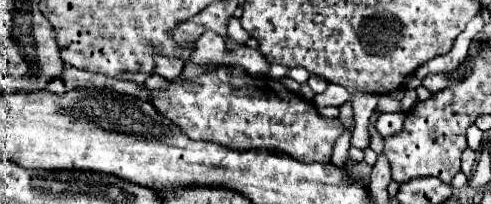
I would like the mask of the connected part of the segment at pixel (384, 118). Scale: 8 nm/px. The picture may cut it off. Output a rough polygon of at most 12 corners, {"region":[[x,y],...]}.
{"region":[[405,111],[383,113],[375,129],[385,139],[401,131]]}

